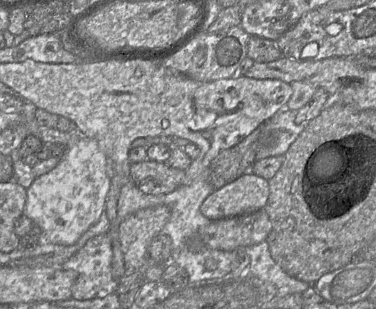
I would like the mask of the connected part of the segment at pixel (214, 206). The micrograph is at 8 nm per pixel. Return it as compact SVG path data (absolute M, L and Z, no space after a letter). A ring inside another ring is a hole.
M247 173L215 189L204 200L200 211L211 221L249 214L265 207L269 193L268 180Z

